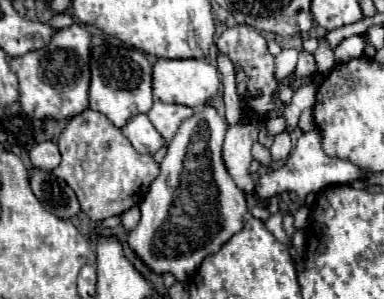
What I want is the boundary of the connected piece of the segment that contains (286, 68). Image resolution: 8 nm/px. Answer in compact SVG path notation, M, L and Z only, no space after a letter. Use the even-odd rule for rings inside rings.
M281 50L281 54L275 58L275 66L277 66L277 78L279 78L279 84L283 82L285 76L289 76L293 72L297 64L297 50Z

